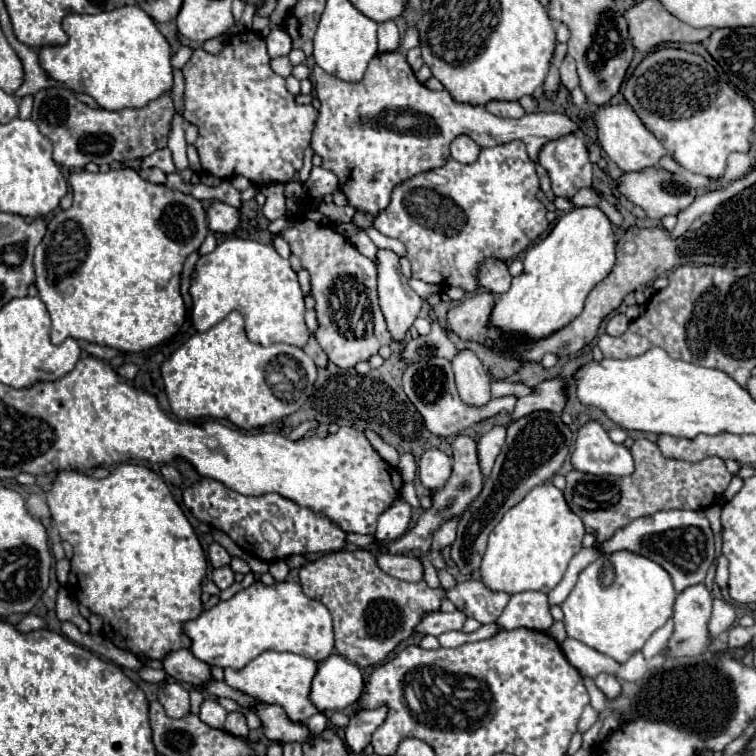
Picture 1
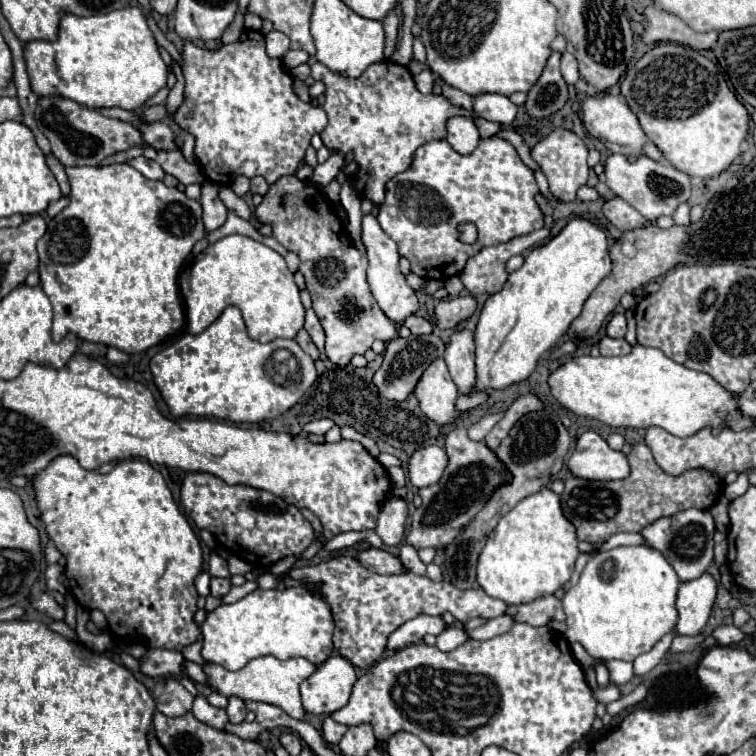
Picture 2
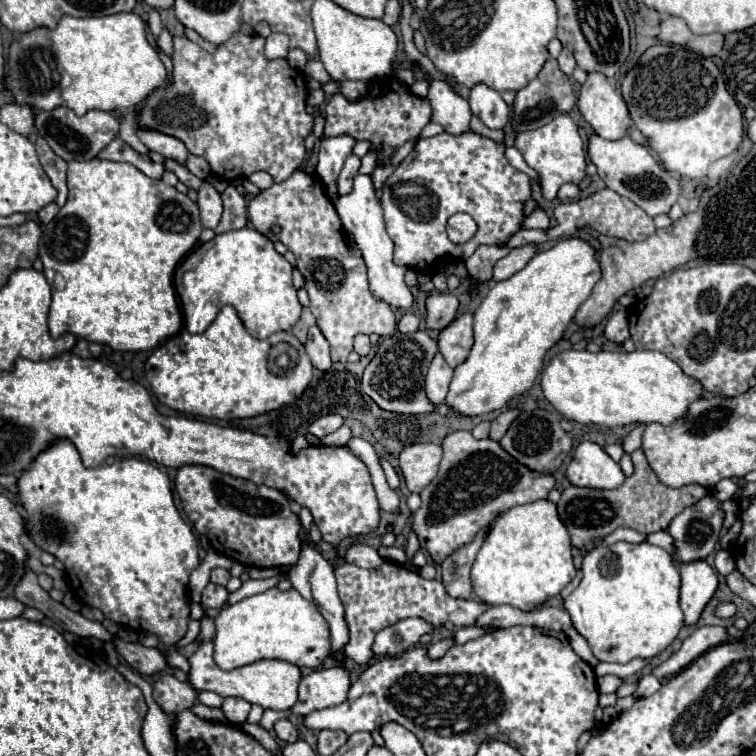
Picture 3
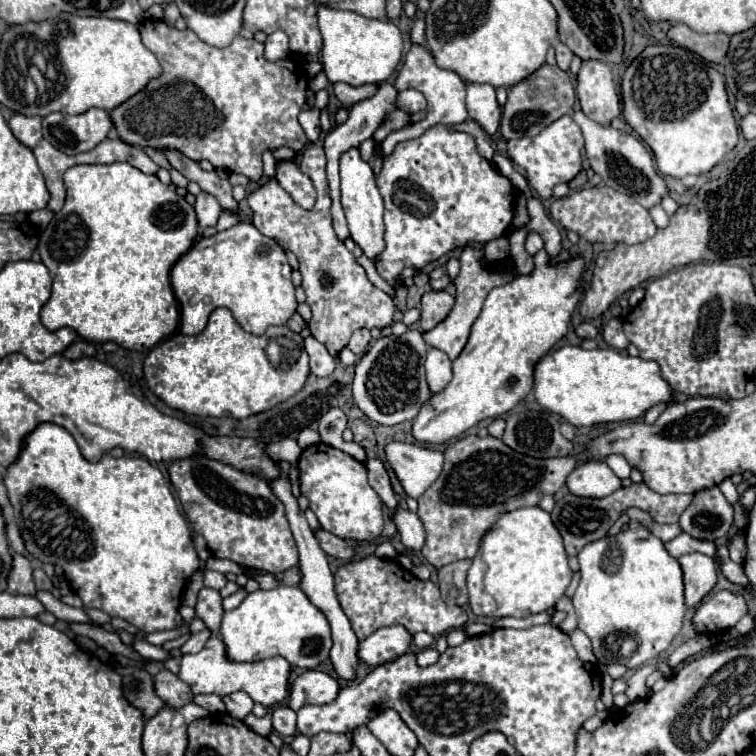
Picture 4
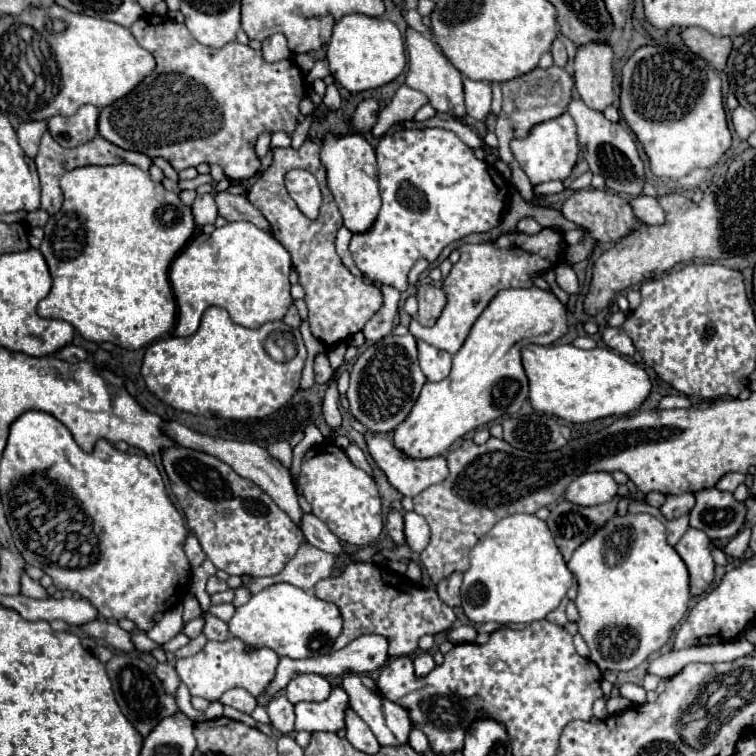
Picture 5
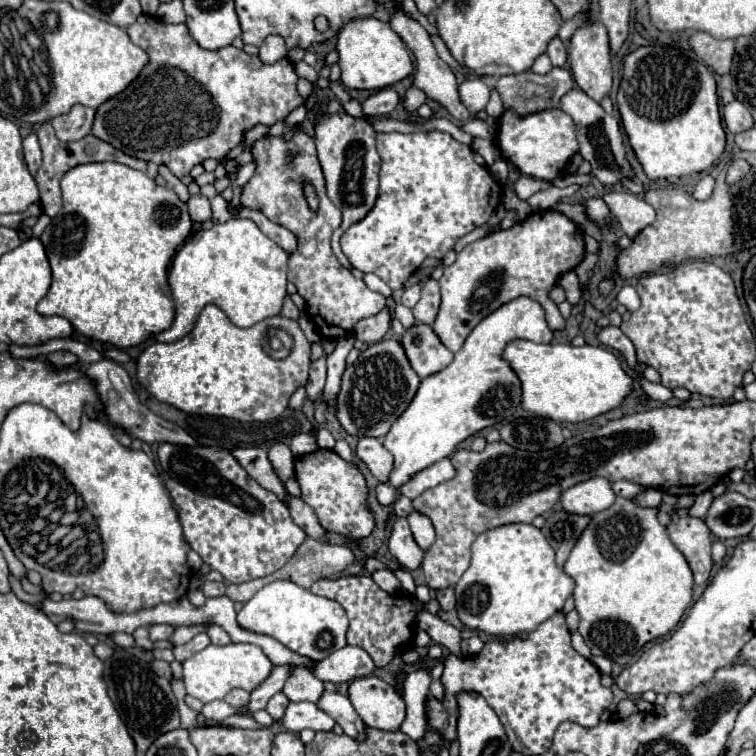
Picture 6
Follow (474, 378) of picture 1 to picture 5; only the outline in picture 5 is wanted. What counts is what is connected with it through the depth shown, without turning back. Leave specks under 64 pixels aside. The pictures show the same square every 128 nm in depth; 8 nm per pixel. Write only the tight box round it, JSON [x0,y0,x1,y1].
[409,228,564,354]

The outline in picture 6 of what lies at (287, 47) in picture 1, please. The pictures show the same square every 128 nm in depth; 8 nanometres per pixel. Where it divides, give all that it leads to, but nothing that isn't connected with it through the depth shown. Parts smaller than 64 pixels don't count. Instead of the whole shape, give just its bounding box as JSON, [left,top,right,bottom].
[260,36,288,64]

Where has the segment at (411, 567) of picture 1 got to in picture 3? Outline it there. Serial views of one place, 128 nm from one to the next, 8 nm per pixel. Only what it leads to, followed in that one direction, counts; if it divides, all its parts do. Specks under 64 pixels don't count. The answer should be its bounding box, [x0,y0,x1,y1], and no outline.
[346,544,382,568]

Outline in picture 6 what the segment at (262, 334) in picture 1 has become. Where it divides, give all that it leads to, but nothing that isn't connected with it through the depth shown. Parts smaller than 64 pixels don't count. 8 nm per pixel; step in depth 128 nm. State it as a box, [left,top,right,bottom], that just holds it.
[154,218,288,342]

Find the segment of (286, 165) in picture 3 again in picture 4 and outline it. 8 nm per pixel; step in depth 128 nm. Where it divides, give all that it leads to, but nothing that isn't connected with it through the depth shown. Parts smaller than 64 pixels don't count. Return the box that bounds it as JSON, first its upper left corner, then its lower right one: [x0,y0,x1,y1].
[110,20,316,210]

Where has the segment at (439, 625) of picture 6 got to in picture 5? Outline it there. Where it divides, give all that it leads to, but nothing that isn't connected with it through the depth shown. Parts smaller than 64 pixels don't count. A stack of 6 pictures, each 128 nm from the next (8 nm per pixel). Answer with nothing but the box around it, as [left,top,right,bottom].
[446,626,476,644]

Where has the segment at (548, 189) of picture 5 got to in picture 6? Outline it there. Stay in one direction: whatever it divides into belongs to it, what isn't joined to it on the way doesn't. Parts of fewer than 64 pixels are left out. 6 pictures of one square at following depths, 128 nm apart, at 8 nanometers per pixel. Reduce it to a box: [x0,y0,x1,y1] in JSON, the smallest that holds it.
[514,176,550,200]

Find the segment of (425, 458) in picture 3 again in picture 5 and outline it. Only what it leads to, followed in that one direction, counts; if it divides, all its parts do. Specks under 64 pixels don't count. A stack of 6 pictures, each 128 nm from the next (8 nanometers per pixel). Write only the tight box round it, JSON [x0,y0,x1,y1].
[352,418,448,498]

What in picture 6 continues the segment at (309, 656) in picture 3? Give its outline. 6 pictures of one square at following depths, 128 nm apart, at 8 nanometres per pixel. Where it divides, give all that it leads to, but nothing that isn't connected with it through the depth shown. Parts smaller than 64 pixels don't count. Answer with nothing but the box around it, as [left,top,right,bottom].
[238,580,348,660]

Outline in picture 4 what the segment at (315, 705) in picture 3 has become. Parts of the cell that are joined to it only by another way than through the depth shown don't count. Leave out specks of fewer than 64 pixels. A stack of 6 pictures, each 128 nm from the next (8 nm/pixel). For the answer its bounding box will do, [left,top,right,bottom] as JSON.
[244,670,338,736]

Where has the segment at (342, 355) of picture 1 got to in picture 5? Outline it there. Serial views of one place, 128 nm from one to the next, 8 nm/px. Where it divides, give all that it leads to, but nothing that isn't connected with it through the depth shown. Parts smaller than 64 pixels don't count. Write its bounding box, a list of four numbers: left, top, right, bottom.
[248,140,382,346]

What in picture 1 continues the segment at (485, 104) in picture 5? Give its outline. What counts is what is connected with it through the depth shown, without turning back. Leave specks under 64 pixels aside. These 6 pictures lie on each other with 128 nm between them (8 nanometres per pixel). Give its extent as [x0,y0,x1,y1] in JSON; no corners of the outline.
[484,100,524,118]

